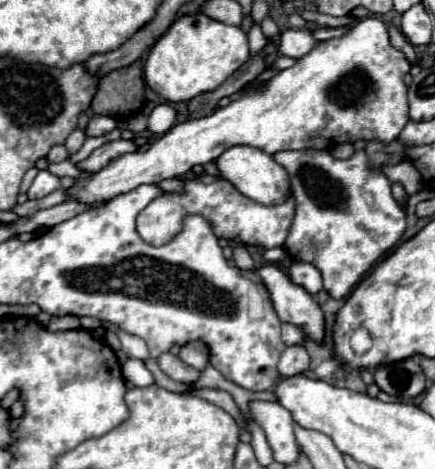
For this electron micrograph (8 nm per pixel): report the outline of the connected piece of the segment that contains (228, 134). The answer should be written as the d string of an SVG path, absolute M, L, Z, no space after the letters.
M369 16L369 18L357 20L353 26L349 26L349 32L345 36L321 42L309 54L299 58L295 66L273 76L265 88L251 94L243 94L227 108L215 110L215 114L211 116L173 126L145 152L137 150L133 154L119 156L109 166L91 174L89 178L77 178L75 186L71 186L67 192L69 196L81 202L105 202L115 198L117 194L137 188L139 184L153 184L167 178L179 178L197 164L207 164L217 160L227 148L233 148L233 146L253 146L267 154L275 154L279 150L303 150L303 148L329 150L335 144L345 144L345 142L353 144L357 140L373 140L373 138L381 142L391 142L401 134L401 130L409 122L407 86L403 82L403 76L409 70L411 70L411 64L399 50L395 50L389 44L387 28L379 18Z

